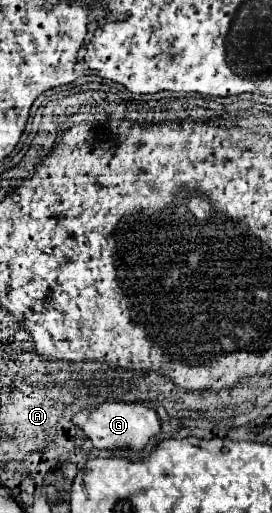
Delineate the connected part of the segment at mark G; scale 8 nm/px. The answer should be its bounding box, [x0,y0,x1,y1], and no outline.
[72,402,160,450]

